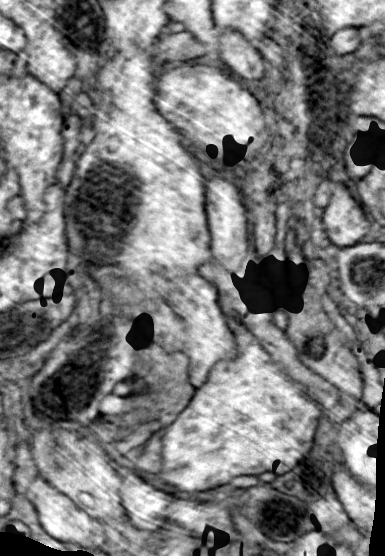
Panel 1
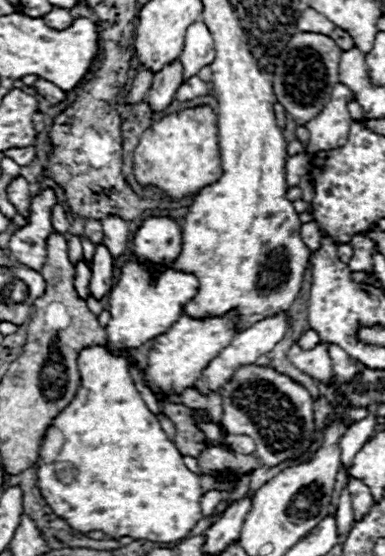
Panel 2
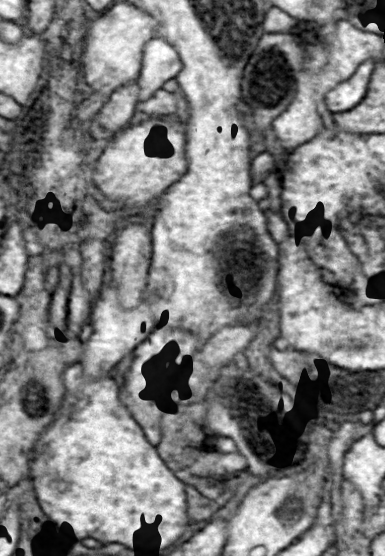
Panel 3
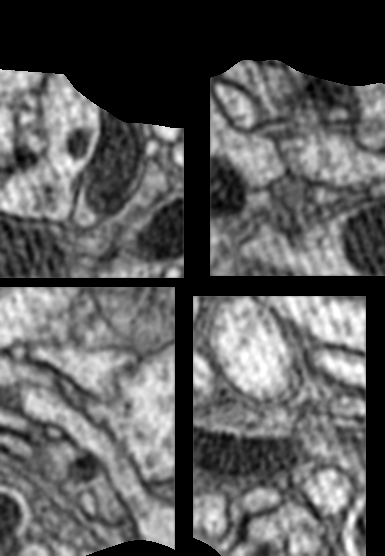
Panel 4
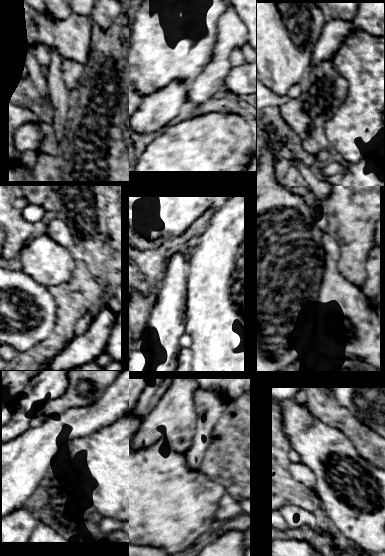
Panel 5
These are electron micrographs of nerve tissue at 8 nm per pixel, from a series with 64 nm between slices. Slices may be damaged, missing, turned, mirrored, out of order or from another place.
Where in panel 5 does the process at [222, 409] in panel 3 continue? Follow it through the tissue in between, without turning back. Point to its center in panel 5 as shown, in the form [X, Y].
[359, 499]

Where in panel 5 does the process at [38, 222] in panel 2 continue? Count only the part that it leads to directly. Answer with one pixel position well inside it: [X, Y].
[48, 263]

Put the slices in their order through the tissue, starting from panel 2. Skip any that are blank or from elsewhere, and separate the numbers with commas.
2, 3, 1, 4, 5

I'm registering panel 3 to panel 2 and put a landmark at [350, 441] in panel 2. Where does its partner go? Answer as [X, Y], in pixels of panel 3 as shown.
[336, 443]

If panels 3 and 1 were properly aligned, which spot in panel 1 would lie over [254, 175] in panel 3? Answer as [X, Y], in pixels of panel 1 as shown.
[90, 116]

